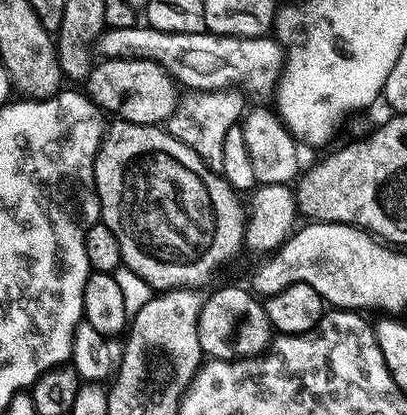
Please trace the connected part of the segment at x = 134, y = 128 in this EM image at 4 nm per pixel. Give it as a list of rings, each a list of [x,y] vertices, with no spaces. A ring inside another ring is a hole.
[[[114,121],[114,124],[109,124],[108,130],[105,132],[102,145],[98,148],[97,155],[94,156],[94,191],[98,194],[98,205],[100,208],[100,221],[104,225],[108,225],[108,229],[112,229],[112,233],[116,237],[116,241],[120,241],[120,253],[122,254],[122,266],[127,267],[128,270],[136,273],[140,278],[155,292],[161,293],[163,291],[168,290],[183,290],[183,289],[198,289],[201,288],[200,285],[208,282],[217,271],[218,267],[222,267],[225,265],[229,259],[234,259],[238,255],[238,250],[241,247],[244,247],[244,240],[246,238],[246,229],[248,224],[248,215],[244,210],[244,203],[241,203],[239,192],[235,191],[233,187],[230,186],[229,183],[226,182],[225,179],[222,178],[219,172],[214,171],[208,166],[208,164],[201,159],[200,156],[196,154],[192,149],[188,149],[188,145],[184,145],[179,141],[176,137],[172,137],[170,132],[163,129],[158,125],[147,125],[145,123],[127,123],[125,121]]]

